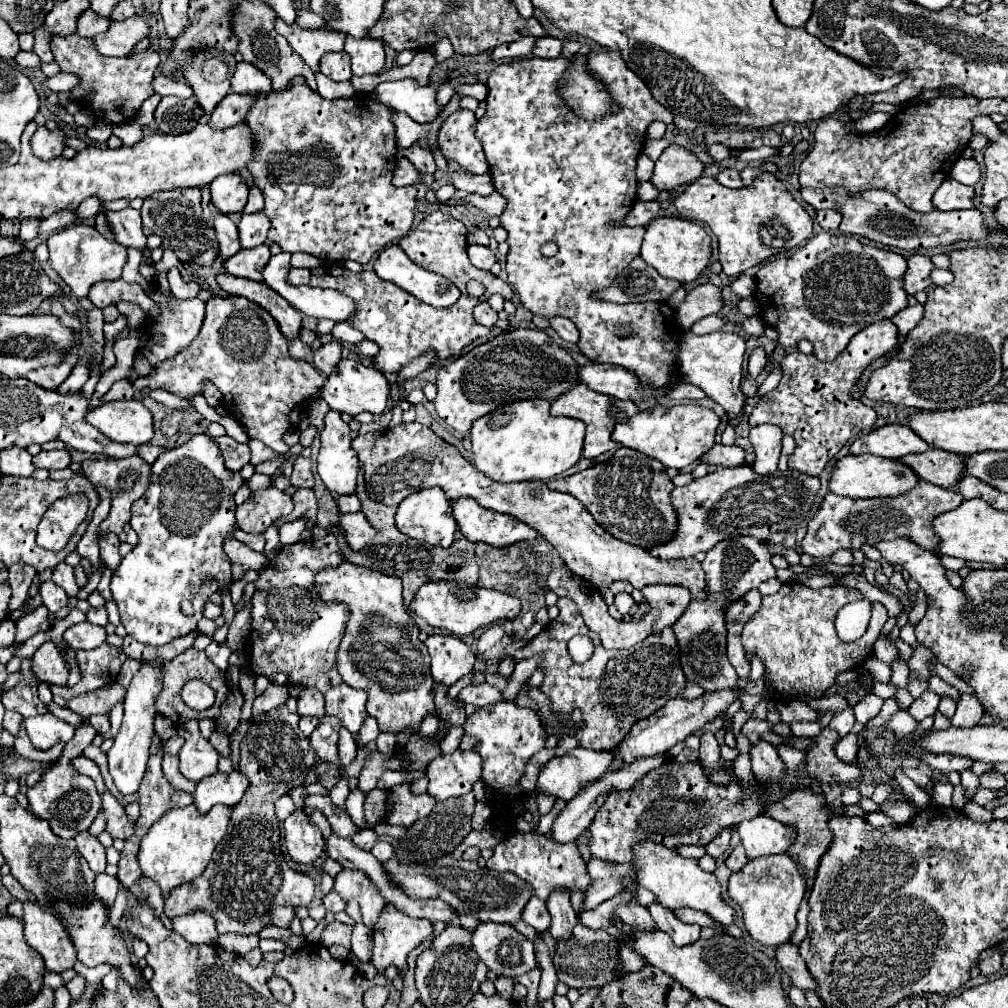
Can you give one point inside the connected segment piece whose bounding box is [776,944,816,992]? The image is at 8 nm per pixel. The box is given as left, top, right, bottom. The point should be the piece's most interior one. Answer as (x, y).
(788, 955)

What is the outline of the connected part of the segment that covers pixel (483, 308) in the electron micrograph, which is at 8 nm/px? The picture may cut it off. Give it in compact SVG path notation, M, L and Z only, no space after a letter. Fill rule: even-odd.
M480 302L473 310L474 320L486 328L492 328L498 320L498 314L490 308L488 302Z

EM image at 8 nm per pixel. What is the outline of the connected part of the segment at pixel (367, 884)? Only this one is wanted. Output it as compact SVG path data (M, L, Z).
M342 868L334 878L334 890L344 900L356 900L360 904L362 922L366 926L374 926L386 906L386 900L380 896L376 886L372 886L372 880L362 870Z

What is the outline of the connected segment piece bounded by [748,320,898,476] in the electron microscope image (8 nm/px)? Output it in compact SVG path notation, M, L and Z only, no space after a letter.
M884 320L866 326L860 334L856 334L846 350L840 352L832 362L820 362L814 354L802 354L800 350L788 352L780 362L784 376L778 388L764 394L750 412L750 428L758 424L778 426L784 434L796 440L796 448L788 458L788 468L818 476L848 440L854 440L856 436L866 434L874 428L876 412L864 406L860 400L852 400L850 388L862 376L868 364L872 364L898 344L896 338L896 326L892 326L890 320Z

